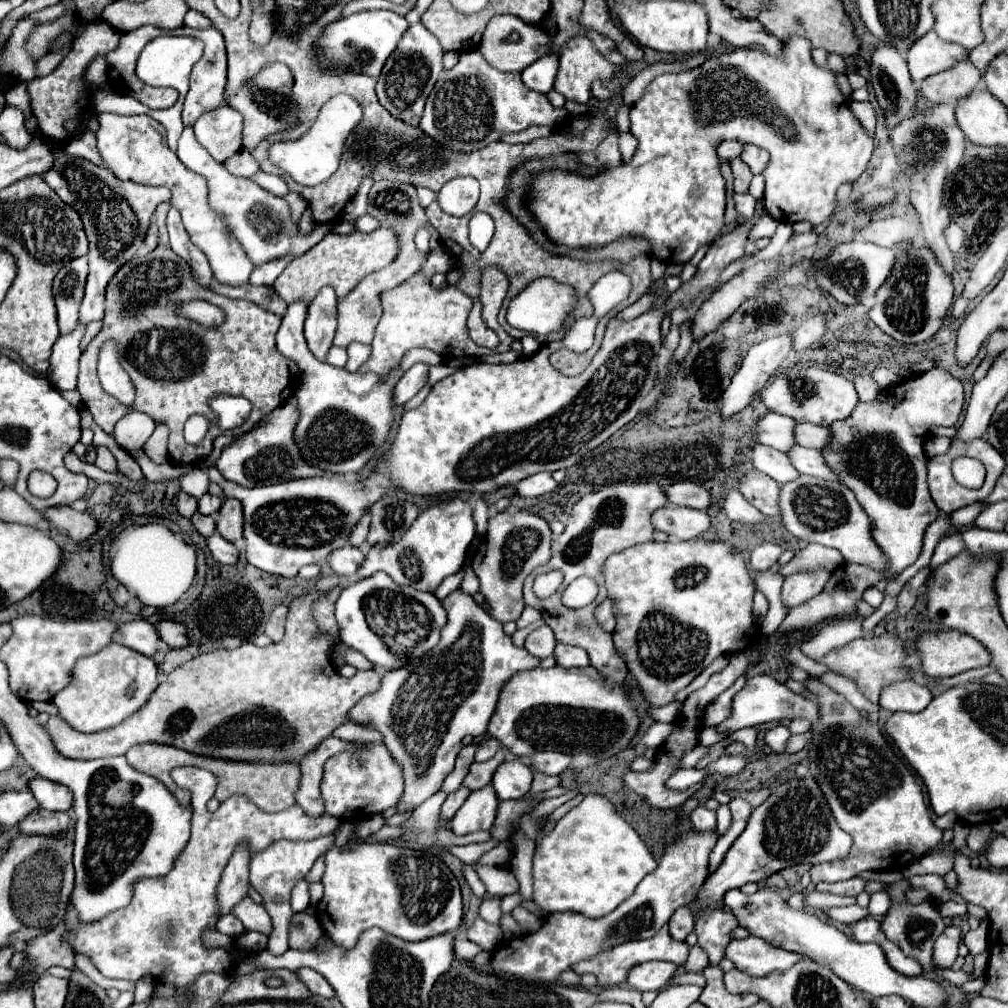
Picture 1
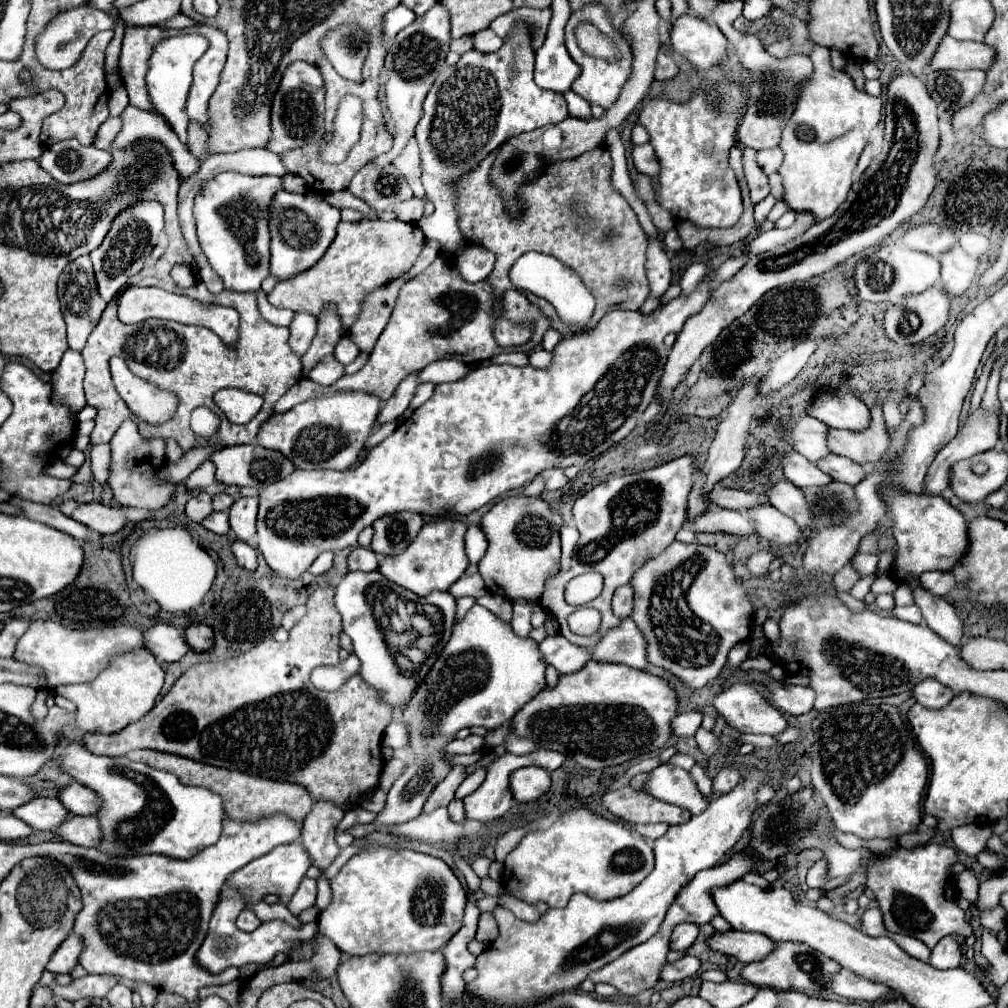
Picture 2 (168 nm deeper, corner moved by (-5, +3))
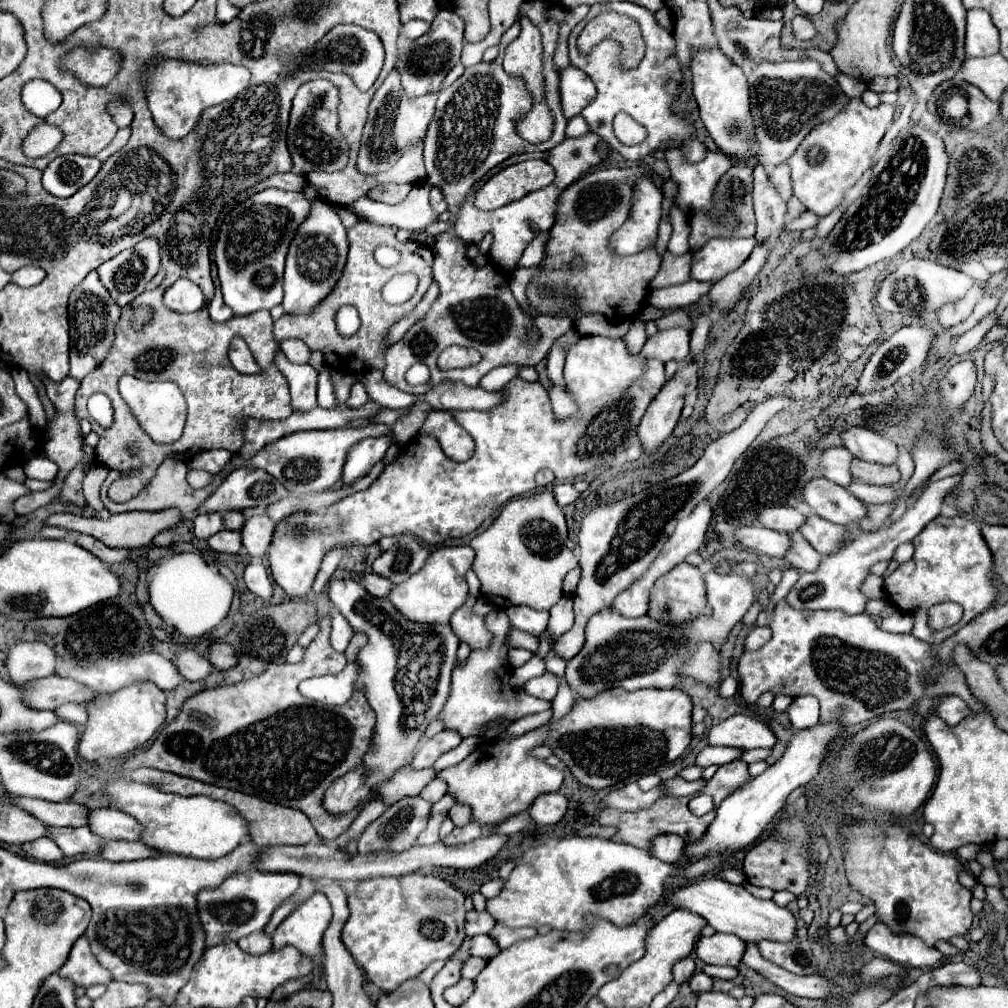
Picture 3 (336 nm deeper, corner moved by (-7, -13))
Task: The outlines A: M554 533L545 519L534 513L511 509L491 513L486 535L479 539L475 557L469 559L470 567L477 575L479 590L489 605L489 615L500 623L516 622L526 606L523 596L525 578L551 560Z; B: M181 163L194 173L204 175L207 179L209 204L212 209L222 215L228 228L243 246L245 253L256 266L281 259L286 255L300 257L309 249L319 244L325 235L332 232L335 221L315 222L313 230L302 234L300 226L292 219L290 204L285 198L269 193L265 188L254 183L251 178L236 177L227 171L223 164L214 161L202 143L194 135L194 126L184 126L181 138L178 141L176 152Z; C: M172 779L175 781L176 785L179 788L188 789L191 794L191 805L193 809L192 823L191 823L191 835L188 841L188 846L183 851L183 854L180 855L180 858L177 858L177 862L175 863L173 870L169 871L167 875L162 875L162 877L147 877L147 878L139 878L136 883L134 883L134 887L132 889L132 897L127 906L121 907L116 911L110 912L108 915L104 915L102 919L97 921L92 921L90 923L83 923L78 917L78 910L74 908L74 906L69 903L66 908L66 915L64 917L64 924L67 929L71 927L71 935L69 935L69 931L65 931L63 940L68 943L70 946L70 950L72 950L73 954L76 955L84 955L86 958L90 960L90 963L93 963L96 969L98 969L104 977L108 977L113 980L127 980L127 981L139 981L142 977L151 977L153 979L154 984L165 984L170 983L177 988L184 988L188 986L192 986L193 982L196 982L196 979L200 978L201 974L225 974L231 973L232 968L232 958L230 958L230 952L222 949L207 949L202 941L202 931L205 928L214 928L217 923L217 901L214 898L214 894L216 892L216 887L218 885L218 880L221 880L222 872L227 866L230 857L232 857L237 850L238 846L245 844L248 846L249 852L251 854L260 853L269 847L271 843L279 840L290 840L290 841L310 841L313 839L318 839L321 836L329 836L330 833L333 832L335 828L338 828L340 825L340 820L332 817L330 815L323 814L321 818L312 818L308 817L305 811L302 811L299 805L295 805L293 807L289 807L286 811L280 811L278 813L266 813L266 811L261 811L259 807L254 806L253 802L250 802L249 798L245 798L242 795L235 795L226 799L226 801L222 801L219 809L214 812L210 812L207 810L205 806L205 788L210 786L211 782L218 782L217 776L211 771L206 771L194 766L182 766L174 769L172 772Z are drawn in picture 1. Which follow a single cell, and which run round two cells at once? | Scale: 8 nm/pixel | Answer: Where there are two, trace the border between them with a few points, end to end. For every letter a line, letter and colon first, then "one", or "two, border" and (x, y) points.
A: one
B: one
C: one

